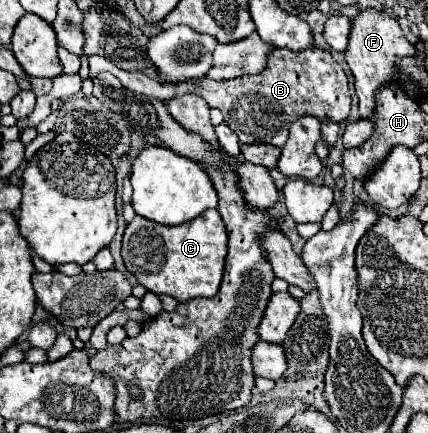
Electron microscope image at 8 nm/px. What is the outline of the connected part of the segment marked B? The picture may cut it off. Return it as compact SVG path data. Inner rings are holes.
M318 46L308 48L306 52L290 52L284 48L272 48L268 54L266 68L256 76L240 76L236 80L210 80L202 78L196 82L182 82L182 84L162 84L142 76L138 72L122 72L110 60L102 56L90 56L90 74L96 76L98 72L112 72L116 78L130 90L154 96L164 102L182 94L198 94L208 102L210 108L220 108L224 114L224 122L236 132L242 144L272 144L282 148L288 138L288 128L298 116L312 114L316 118L330 118L336 122L344 122L350 116L350 92L348 92L348 78L344 70L334 62L328 50Z

